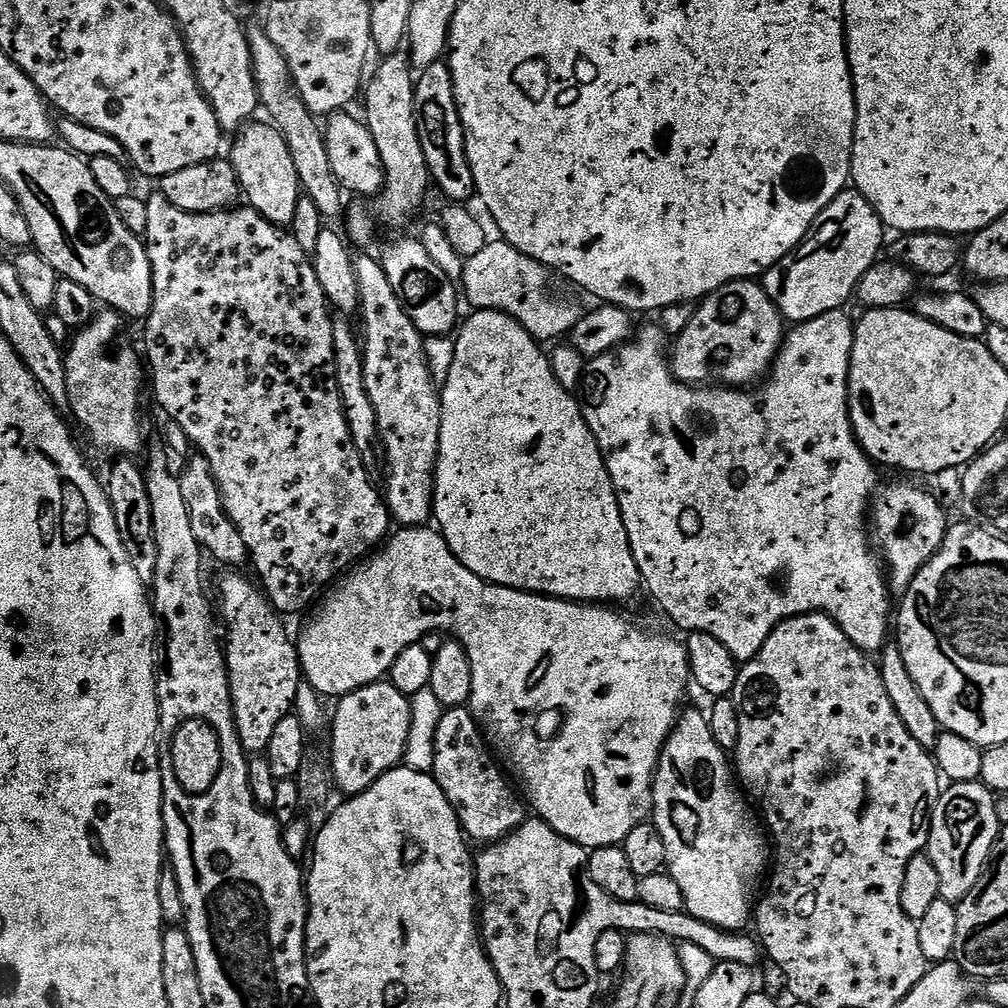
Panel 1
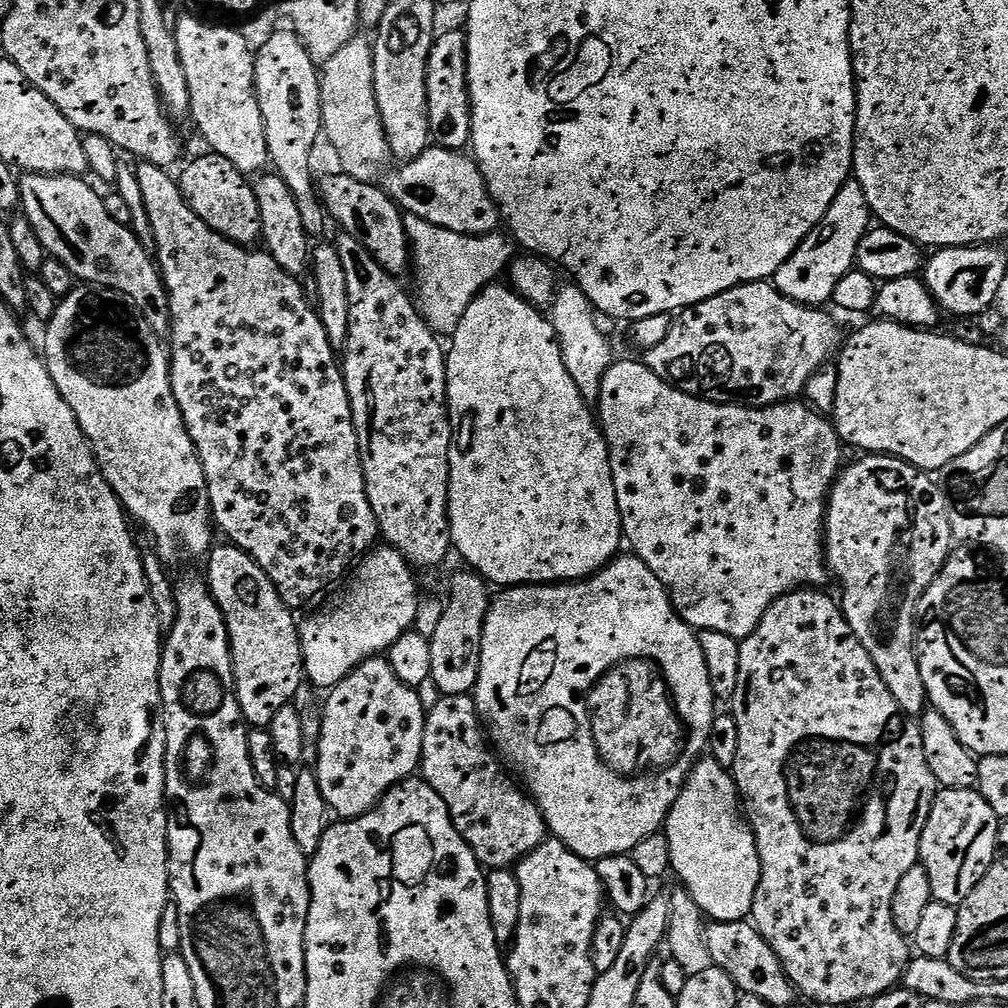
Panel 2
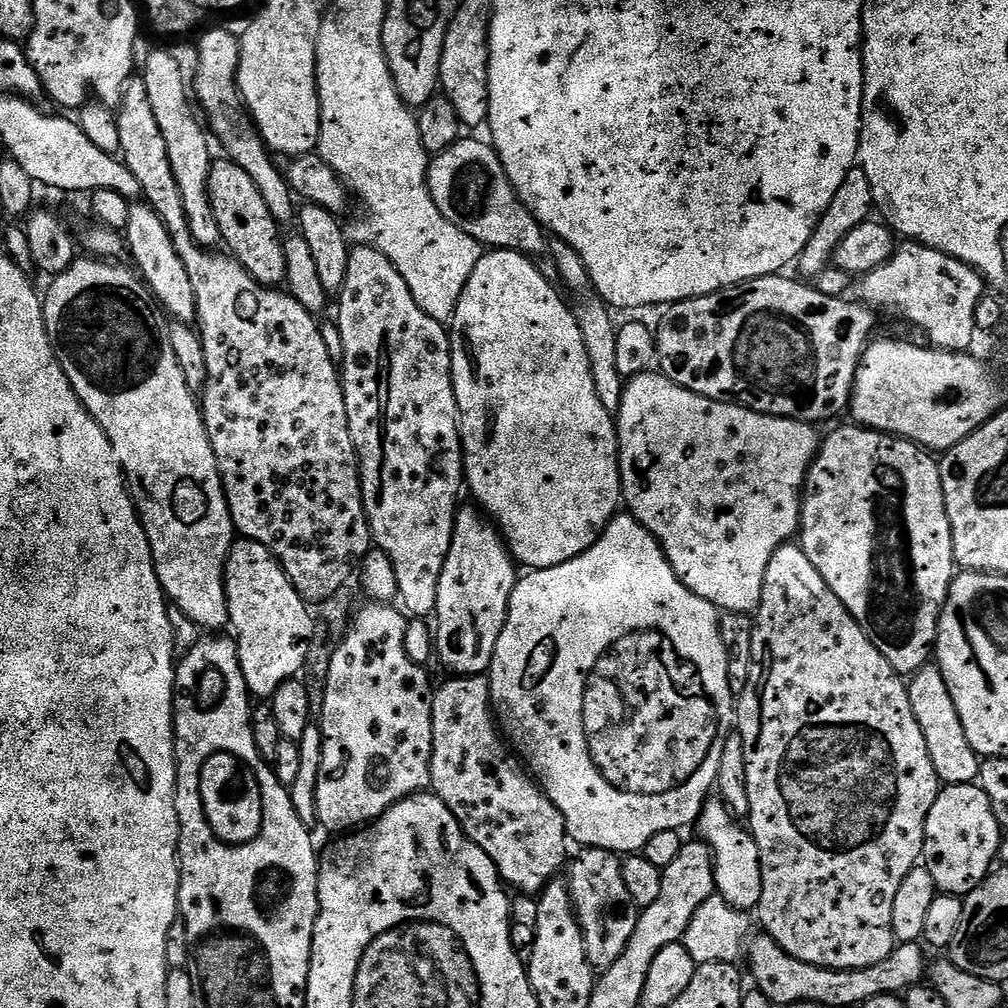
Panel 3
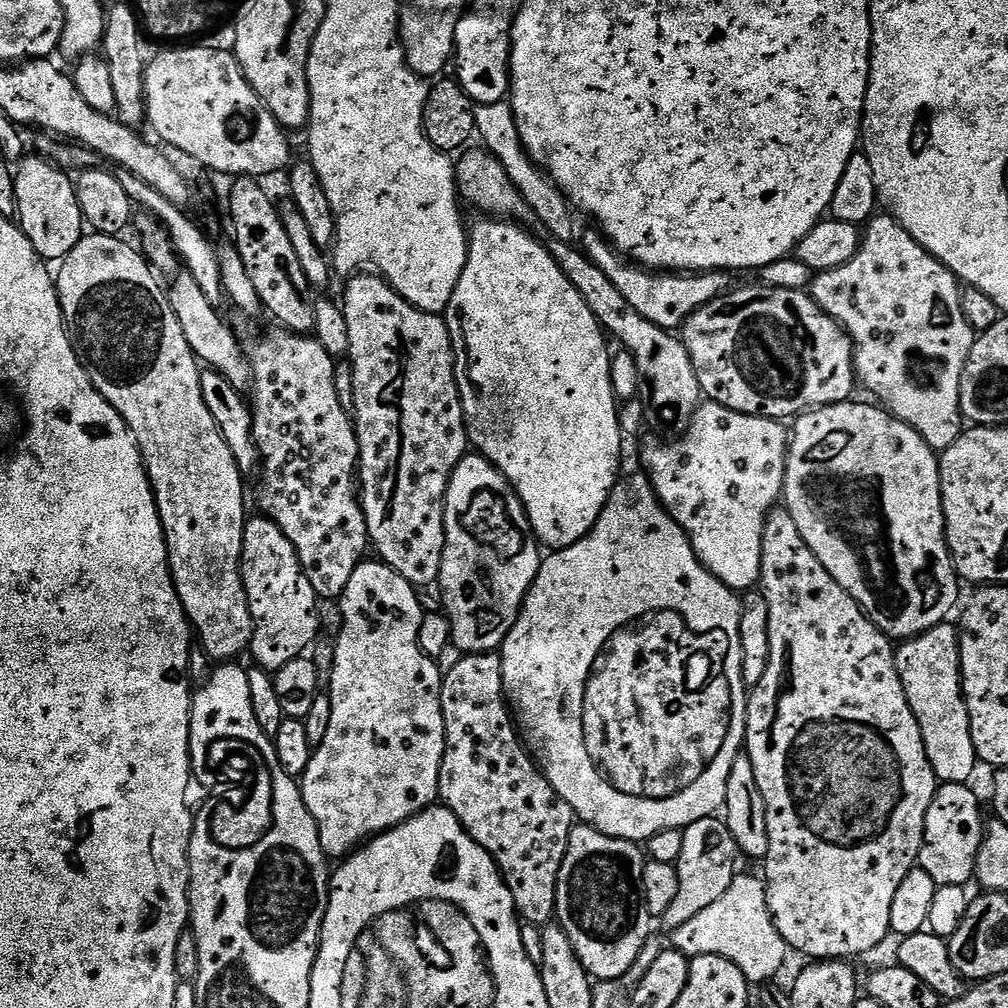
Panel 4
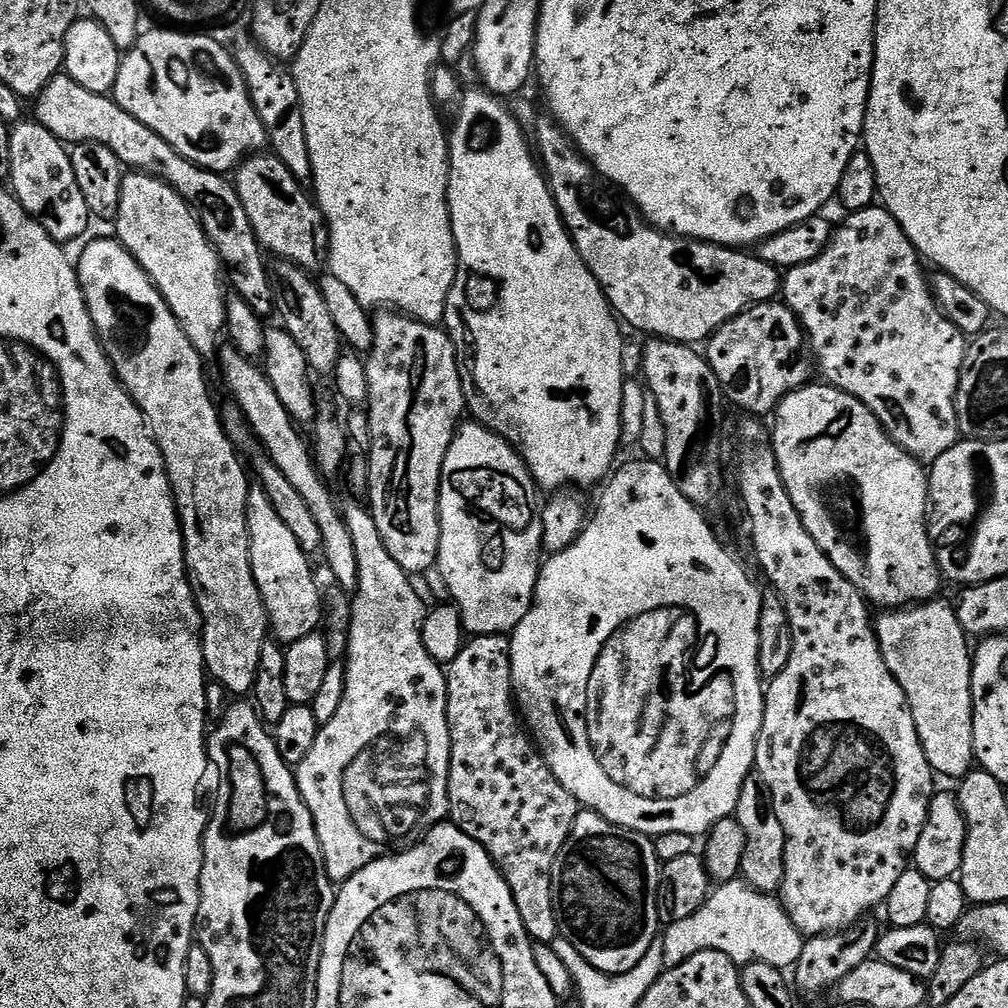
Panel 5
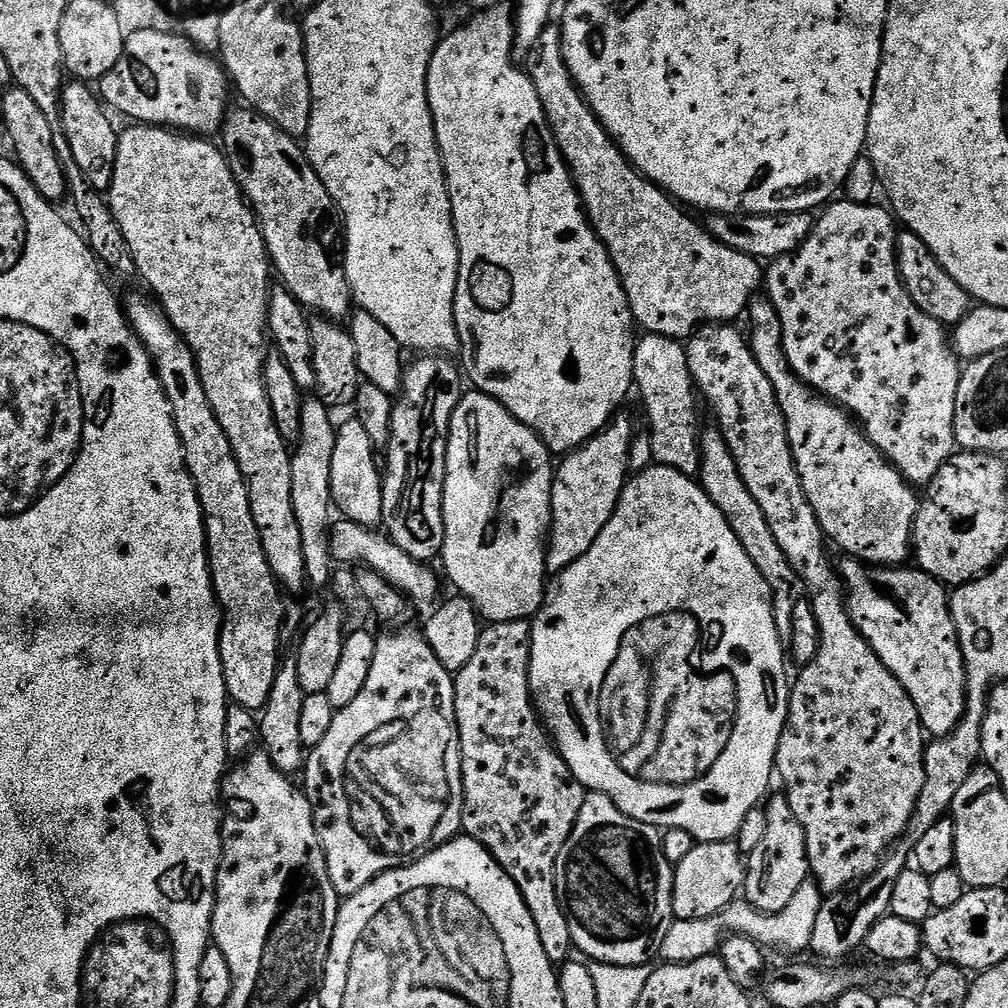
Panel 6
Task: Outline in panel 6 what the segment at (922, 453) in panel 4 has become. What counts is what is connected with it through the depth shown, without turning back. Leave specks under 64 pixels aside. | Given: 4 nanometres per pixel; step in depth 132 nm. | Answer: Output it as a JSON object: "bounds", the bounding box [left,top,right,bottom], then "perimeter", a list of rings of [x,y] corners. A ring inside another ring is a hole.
{"bounds":[746,294,918,566],"perimeter":[[[757,294],[748,303],[746,320],[752,323],[750,343],[752,353],[762,366],[766,378],[774,386],[774,394],[778,398],[778,407],[782,410],[790,450],[794,458],[794,466],[798,470],[798,478],[802,482],[802,490],[822,526],[825,537],[832,540],[844,551],[845,557],[862,560],[873,566],[900,566],[909,559],[912,542],[912,527],[916,521],[918,496],[915,496],[913,485],[870,443],[864,435],[861,425],[845,409],[823,395],[817,394],[809,388],[795,372],[788,366],[784,356],[782,322],[778,310],[773,306],[767,295]]]}

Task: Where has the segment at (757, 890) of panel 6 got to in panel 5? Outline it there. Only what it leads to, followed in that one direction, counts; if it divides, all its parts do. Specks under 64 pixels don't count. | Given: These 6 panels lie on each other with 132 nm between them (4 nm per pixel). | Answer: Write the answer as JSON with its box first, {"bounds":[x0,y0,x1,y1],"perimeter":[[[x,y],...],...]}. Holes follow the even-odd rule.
{"bounds":[734,770,784,893],"perimeter":[[[754,770],[746,782],[742,782],[742,794],[738,794],[734,818],[742,826],[742,834],[746,834],[746,850],[742,854],[740,876],[759,892],[779,893],[784,877],[784,831],[782,822],[778,822],[778,814],[774,814],[770,786],[766,786],[766,778],[762,778],[760,772]]]}

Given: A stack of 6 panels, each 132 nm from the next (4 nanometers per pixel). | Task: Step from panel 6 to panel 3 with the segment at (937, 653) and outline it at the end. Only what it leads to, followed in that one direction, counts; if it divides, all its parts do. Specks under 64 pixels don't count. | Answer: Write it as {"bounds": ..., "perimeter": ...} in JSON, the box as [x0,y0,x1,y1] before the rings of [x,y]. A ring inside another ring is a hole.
{"bounds":[908,662,982,785],"perimeter":[[[929,662],[911,677],[908,697],[914,718],[918,718],[918,726],[922,726],[922,738],[926,738],[926,750],[930,750],[930,762],[934,762],[941,785],[976,784],[982,760],[970,746],[966,730],[962,730],[962,718],[958,718],[958,710],[954,710],[954,698],[950,698],[950,690],[946,690],[946,678],[942,678],[939,664]]]}

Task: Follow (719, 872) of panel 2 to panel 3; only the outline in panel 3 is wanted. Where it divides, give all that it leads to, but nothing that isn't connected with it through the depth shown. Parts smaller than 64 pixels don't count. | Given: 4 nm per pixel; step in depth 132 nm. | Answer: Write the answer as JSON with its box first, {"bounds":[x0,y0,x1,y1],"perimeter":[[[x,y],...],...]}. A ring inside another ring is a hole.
{"bounds":[698,798,762,909],"perimeter":[[[710,798],[700,811],[698,829],[703,843],[712,849],[712,859],[716,865],[716,891],[731,908],[755,909],[762,898],[762,866],[756,839],[737,817],[728,811],[724,801]]]}

